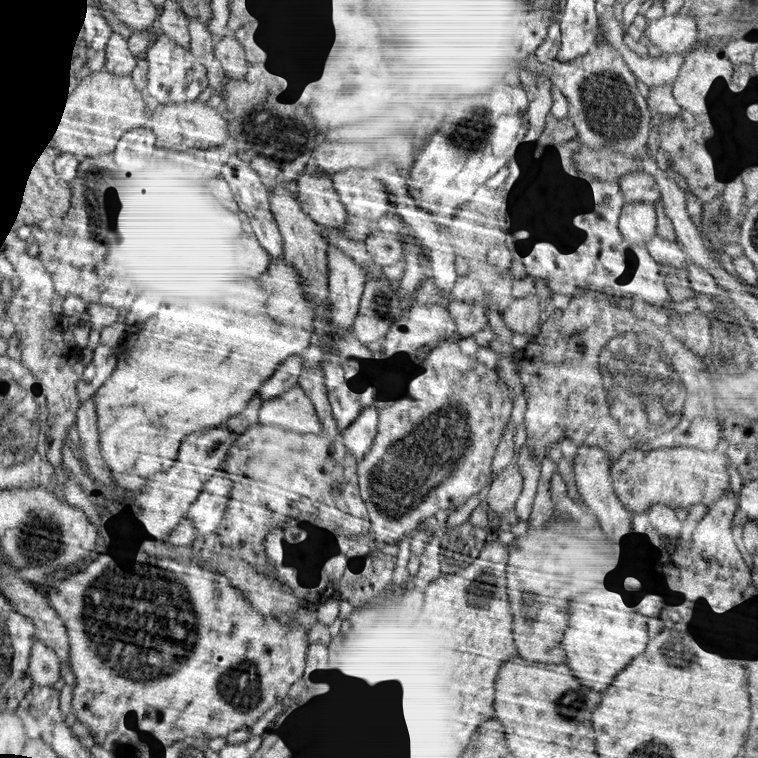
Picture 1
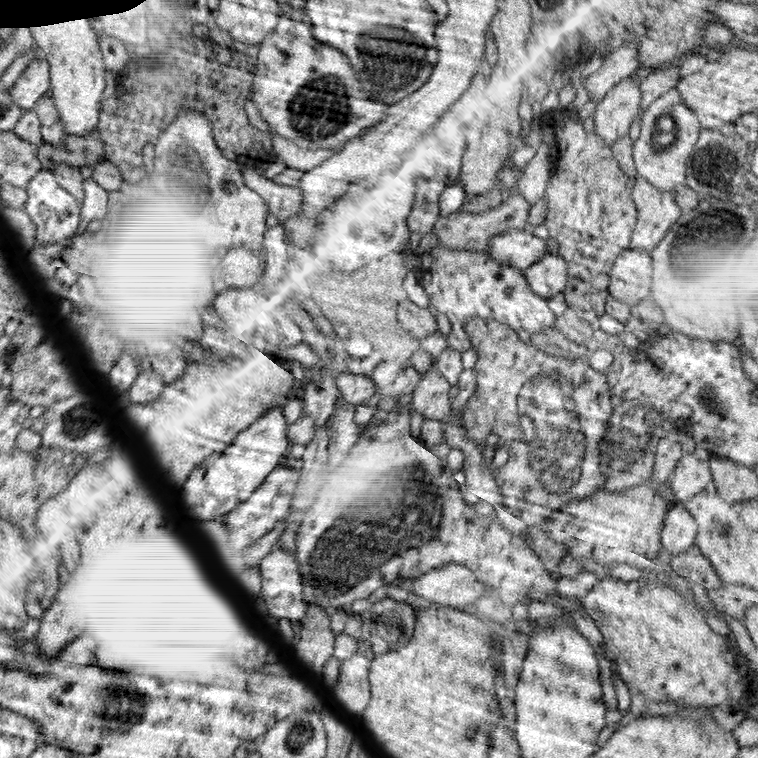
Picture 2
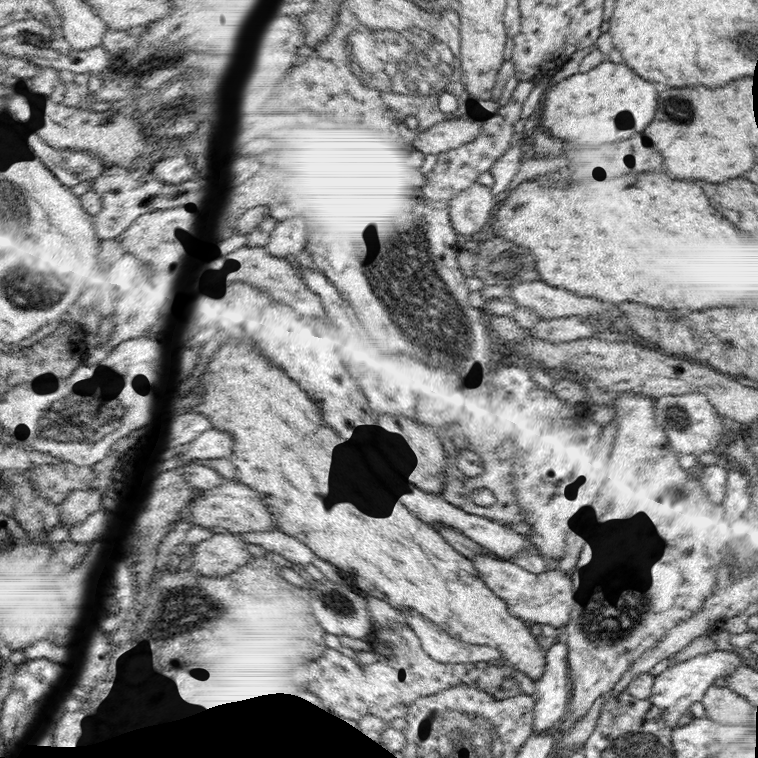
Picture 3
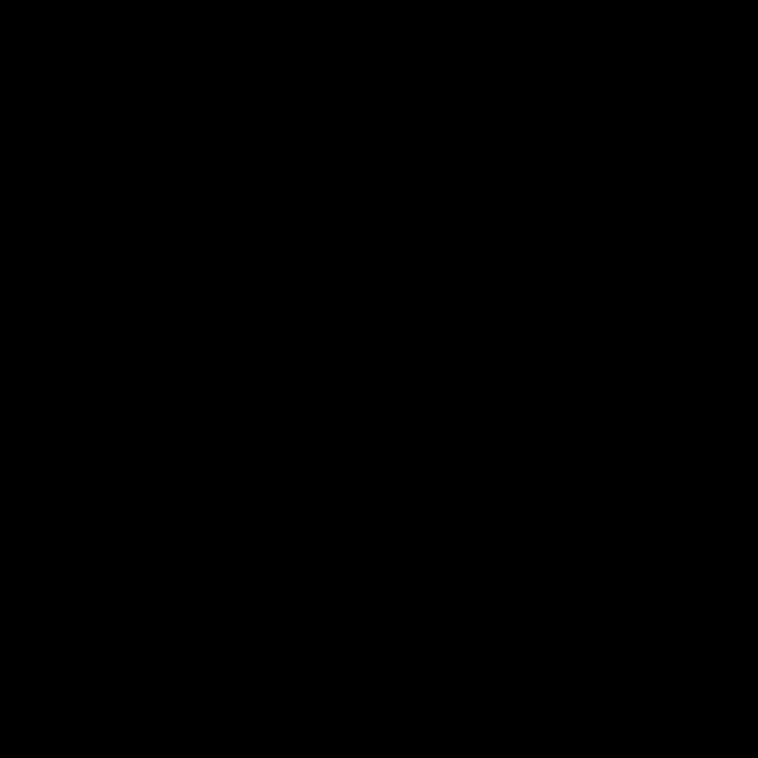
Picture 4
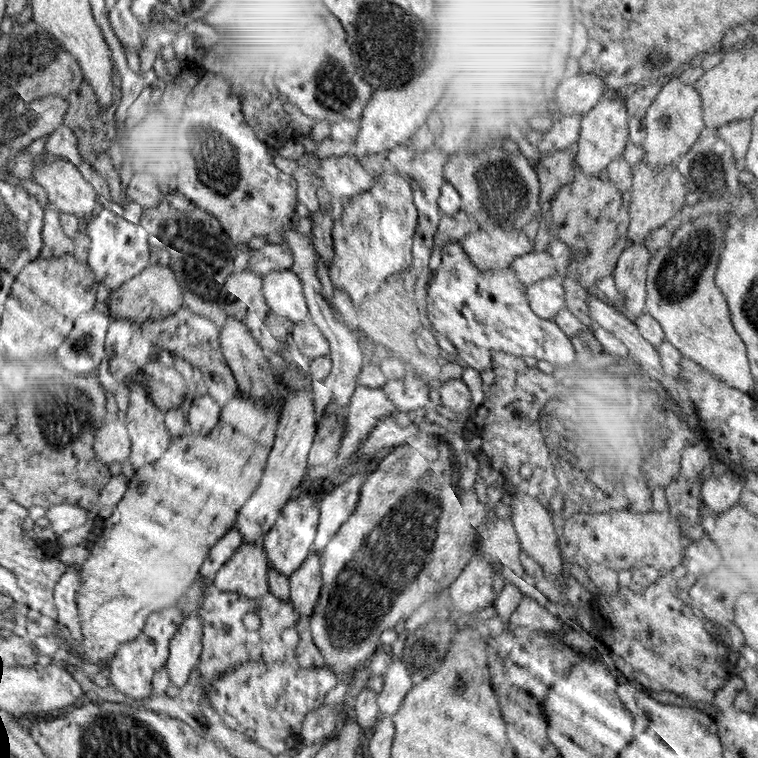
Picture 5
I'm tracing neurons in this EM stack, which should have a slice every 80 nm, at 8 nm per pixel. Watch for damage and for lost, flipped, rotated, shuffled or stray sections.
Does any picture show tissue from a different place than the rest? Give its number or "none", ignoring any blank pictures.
none

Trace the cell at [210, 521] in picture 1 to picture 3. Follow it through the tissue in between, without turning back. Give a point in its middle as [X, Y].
[501, 541]

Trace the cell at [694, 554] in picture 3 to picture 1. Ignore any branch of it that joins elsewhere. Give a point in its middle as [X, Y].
[158, 654]

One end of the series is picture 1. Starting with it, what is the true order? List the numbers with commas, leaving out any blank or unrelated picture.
1, 5, 3, 2

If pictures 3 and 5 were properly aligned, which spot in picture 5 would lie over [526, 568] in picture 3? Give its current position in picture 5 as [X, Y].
[162, 661]

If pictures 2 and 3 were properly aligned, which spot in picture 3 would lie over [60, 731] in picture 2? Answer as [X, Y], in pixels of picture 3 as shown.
[617, 663]

